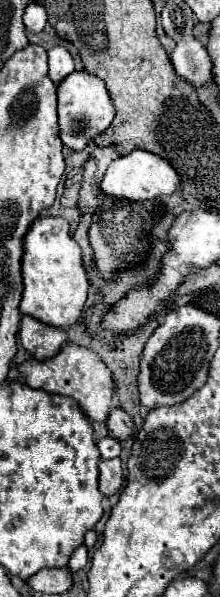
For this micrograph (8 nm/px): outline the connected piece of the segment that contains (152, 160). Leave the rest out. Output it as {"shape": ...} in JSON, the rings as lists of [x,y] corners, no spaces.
{"shape":[[[136,149],[124,157],[114,159],[100,183],[100,189],[108,195],[120,197],[120,199],[130,199],[130,201],[152,201],[160,195],[172,195],[174,191],[180,189],[180,179],[178,173],[172,169],[170,163],[162,161],[162,157],[154,153],[146,153],[142,149]]]}

